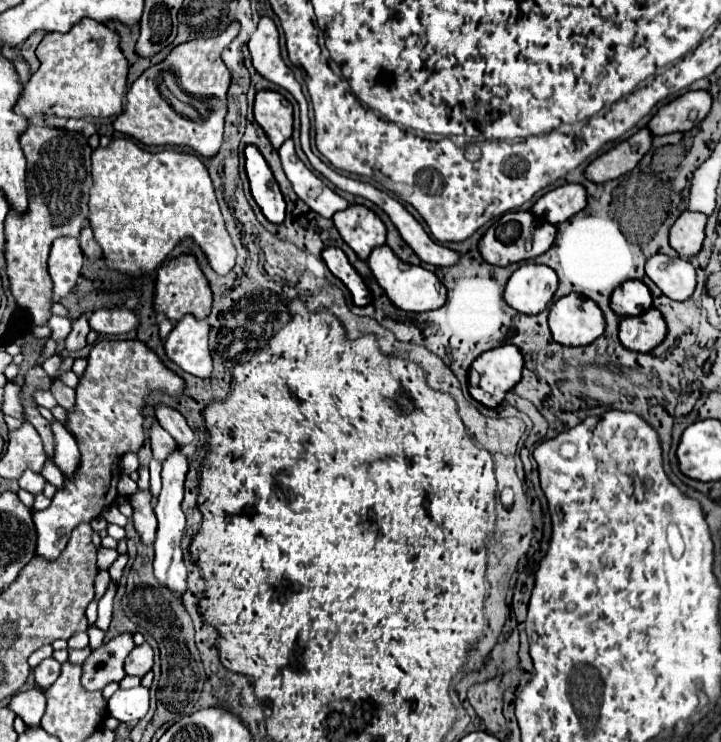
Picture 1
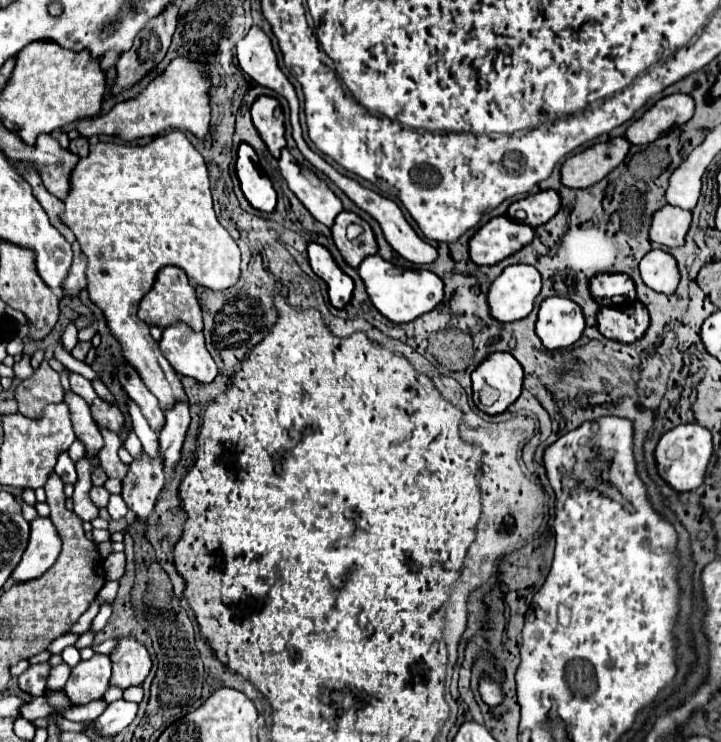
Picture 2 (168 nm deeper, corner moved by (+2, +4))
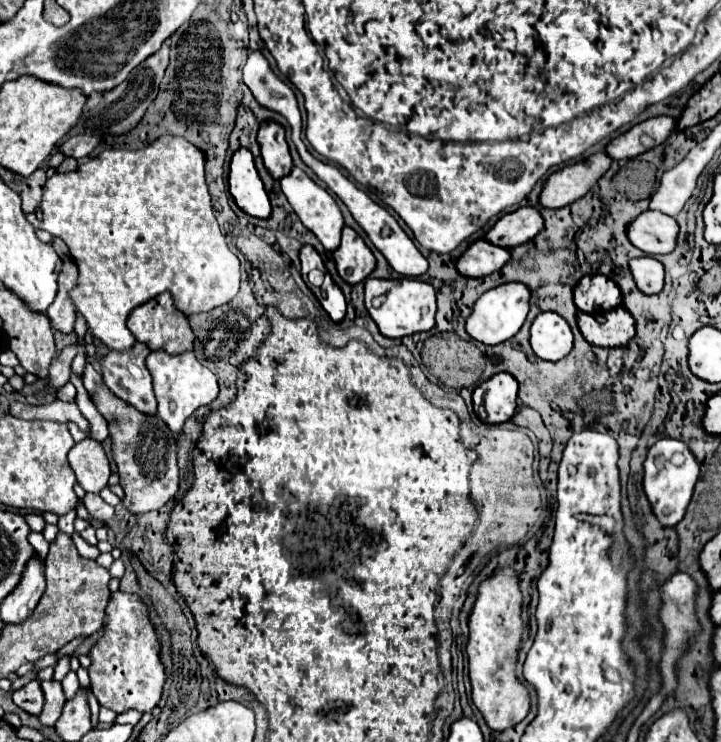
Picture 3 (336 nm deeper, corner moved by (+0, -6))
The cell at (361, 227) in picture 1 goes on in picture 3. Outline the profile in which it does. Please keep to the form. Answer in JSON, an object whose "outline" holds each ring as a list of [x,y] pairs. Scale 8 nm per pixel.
{"outline":[[[350,227],[342,229],[342,245],[332,253],[338,275],[348,283],[356,285],[364,281],[376,267],[372,251],[366,247],[364,239]]]}

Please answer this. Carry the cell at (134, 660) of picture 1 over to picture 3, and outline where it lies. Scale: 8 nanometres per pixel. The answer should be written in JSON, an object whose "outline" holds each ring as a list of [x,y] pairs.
{"outline":[[[116,591],[106,605],[106,623],[102,637],[90,649],[92,665],[88,667],[92,693],[102,707],[112,709],[116,715],[136,709],[140,713],[152,711],[166,681],[166,669],[160,661],[160,639],[150,621],[148,607],[134,593]]]}

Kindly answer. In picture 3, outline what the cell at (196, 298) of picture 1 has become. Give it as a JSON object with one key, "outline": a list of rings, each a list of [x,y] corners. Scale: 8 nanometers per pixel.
{"outline":[[[166,293],[150,299],[146,305],[136,307],[126,321],[126,327],[136,337],[136,341],[146,343],[146,347],[150,351],[162,349],[170,355],[178,355],[184,351],[192,351],[192,347],[194,347],[194,333],[188,325],[188,319],[178,309],[174,309],[174,303],[172,303],[170,295],[166,295]]]}

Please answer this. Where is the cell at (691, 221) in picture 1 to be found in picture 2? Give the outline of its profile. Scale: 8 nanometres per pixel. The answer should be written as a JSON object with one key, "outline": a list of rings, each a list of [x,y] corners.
{"outline":[[[664,205],[660,211],[656,211],[650,237],[652,241],[664,247],[678,247],[684,245],[690,225],[692,225],[692,211]]]}

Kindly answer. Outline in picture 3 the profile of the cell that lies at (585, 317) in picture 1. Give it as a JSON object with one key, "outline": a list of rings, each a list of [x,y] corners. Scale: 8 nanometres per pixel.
{"outline":[[[540,313],[530,327],[532,351],[544,361],[560,361],[572,351],[572,331],[558,313]]]}

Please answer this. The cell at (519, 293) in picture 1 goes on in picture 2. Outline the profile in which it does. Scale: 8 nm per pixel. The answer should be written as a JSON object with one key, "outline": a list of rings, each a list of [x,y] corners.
{"outline":[[[510,265],[500,277],[496,277],[488,291],[488,305],[494,319],[518,321],[524,319],[532,307],[534,299],[542,289],[542,275],[532,265]]]}

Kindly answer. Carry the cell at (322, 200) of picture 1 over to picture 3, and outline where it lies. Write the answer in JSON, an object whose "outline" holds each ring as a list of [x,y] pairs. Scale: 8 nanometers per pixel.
{"outline":[[[296,167],[292,169],[290,175],[280,179],[280,187],[282,187],[282,193],[286,195],[288,203],[292,205],[294,213],[302,221],[302,225],[308,227],[318,237],[318,241],[324,245],[326,251],[336,251],[340,247],[340,231],[344,227],[344,219],[342,219],[342,213],[338,209],[336,201],[332,199],[332,195],[326,189],[318,187],[302,169],[296,169]]]}

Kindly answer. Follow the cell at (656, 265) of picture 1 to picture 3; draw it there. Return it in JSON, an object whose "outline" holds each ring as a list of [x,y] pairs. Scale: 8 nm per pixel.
{"outline":[[[638,257],[628,263],[632,279],[642,293],[660,293],[664,287],[664,267],[654,257]]]}

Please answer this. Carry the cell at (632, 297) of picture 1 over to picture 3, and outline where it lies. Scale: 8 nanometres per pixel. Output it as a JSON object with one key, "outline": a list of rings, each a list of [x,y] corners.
{"outline":[[[584,275],[574,287],[574,303],[584,313],[610,311],[622,303],[618,285],[604,275]]]}

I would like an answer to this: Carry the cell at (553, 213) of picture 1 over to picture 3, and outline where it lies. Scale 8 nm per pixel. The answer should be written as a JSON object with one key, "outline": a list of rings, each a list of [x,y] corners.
{"outline":[[[520,207],[518,211],[500,217],[494,223],[494,227],[484,235],[484,239],[490,241],[492,245],[512,249],[516,245],[532,241],[542,227],[544,227],[544,219],[540,217],[538,209]]]}

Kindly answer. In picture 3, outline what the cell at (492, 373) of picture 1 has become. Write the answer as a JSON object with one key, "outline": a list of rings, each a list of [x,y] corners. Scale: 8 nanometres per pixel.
{"outline":[[[498,373],[474,391],[474,411],[484,423],[506,423],[516,413],[518,381],[510,373]]]}

